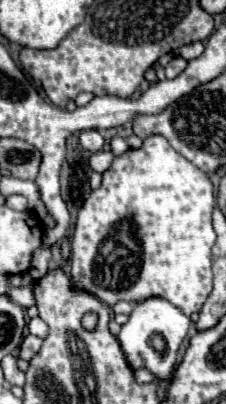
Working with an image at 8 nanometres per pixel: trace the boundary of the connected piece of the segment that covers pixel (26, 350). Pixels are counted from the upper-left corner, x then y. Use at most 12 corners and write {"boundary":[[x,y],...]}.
{"boundary":[[28,334],[20,346],[20,358],[30,358],[40,350],[42,338]]}

